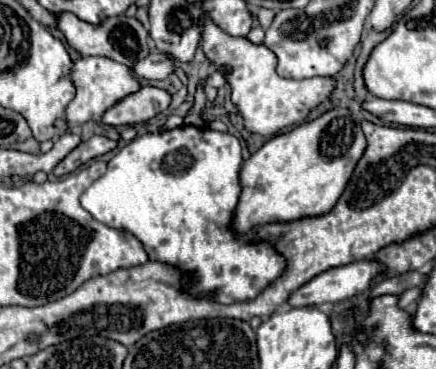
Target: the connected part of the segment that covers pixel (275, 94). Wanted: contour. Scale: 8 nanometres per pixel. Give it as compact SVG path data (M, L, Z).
M212 21L204 23L202 49L214 67L226 67L230 99L244 119L244 129L262 137L274 137L284 127L302 123L314 107L330 97L336 87L334 77L312 77L304 81L284 79L276 73L278 59L266 45L250 43L246 37L230 37Z

